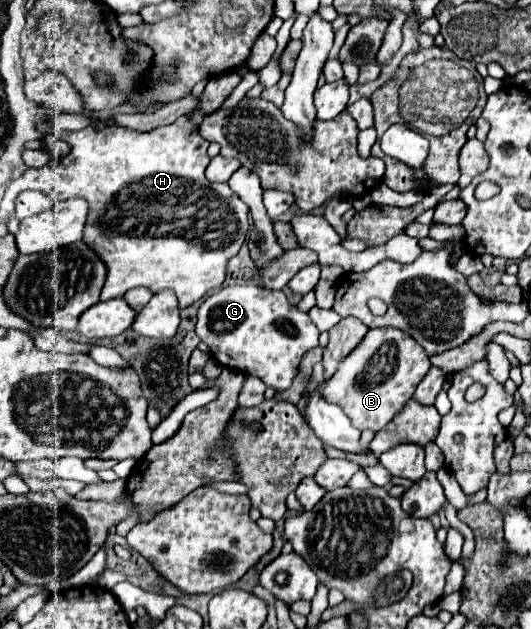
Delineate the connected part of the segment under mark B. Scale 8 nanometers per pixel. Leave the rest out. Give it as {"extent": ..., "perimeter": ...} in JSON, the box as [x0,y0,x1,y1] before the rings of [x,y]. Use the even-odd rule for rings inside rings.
{"extent":[321,328,429,432],"perimeter":[[[397,328],[369,330],[359,346],[339,364],[333,378],[323,382],[321,398],[341,406],[355,428],[371,428],[377,432],[411,400],[417,382],[425,378],[429,368],[429,356],[409,334]]]}

